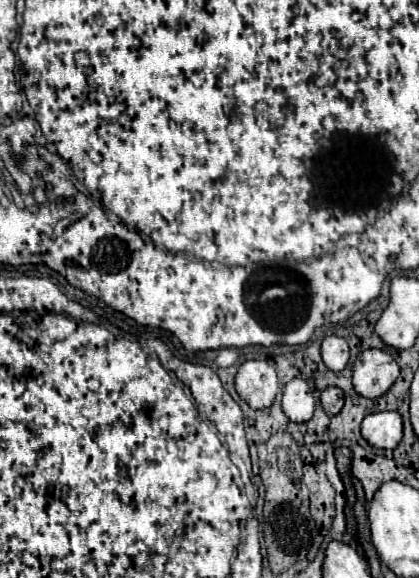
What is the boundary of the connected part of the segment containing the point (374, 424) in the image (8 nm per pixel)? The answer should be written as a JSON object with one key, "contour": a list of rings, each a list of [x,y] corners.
{"contour":[[[397,411],[369,413],[361,423],[361,435],[373,447],[393,449],[403,437],[403,419]]]}

